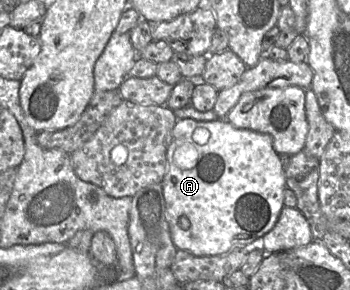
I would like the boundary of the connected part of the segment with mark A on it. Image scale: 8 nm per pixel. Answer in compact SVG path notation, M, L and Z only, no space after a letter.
M179 119L172 131L172 142L167 150L167 171L162 181L162 189L166 204L166 220L169 224L171 240L177 250L190 252L197 257L222 255L233 247L245 247L258 239L262 239L275 226L284 207L285 174L280 156L273 149L270 135L248 129L234 127L226 119L208 122L193 119Z

